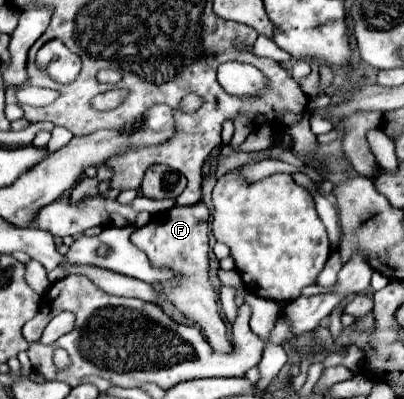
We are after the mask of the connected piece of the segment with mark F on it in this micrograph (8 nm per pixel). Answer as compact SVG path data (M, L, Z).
M202 202L194 206L174 206L166 212L154 214L146 226L132 232L130 240L150 258L154 266L168 266L180 274L178 280L164 286L164 294L186 318L200 324L208 344L218 354L228 354L232 350L232 344L226 336L226 324L220 318L214 300L216 292L208 280L208 214L210 212L206 204Z

